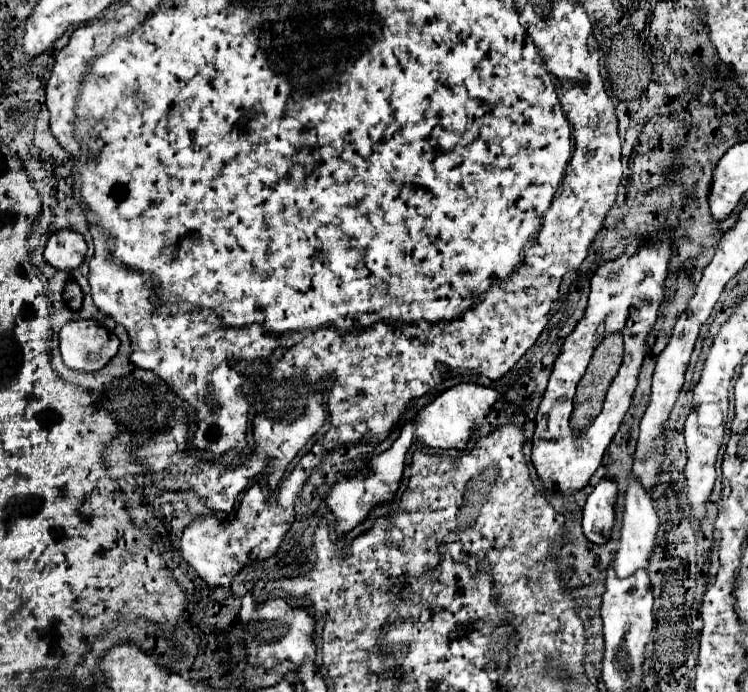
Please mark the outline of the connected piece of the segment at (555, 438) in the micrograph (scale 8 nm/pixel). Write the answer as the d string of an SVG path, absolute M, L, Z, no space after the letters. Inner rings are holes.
M669 231L659 233L659 241L653 245L633 243L627 247L627 253L615 261L603 263L593 279L589 303L583 319L577 323L573 333L565 339L561 353L553 365L553 373L549 377L549 385L541 399L537 417L535 417L535 435L531 461L537 469L539 479L543 481L547 491L559 491L563 495L571 495L577 489L583 489L591 475L601 465L603 453L609 447L613 435L619 429L623 415L631 405L633 391L637 387L637 375L645 357L645 337L657 319L657 309L663 301L663 285L667 279L667 263L671 257L671 237ZM611 333L621 333L625 351L619 373L609 385L603 411L597 415L591 427L577 433L569 425L569 415L573 411L573 395L579 379L589 365L589 359L595 347Z

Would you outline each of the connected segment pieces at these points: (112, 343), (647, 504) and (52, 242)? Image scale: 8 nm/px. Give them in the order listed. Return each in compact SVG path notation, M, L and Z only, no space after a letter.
M81 317L61 327L59 341L65 365L79 371L99 371L119 349L119 339L113 331L101 327L95 319Z
M631 477L629 489L627 489L627 495L625 495L625 515L623 515L623 529L621 529L621 547L619 547L619 551L615 555L615 561L613 561L613 569L615 569L615 573L619 577L631 577L635 571L649 567L649 561L653 557L653 549L657 545L657 541L655 541L657 529L659 529L659 519L657 519L657 513L653 509L653 499Z
M59 229L47 241L45 259L61 271L71 271L83 263L85 251L87 245L83 235L73 229Z

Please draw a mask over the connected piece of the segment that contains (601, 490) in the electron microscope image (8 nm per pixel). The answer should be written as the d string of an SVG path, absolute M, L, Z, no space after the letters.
M605 477L589 495L583 509L583 533L591 543L603 545L611 537L615 521L615 501L619 487L615 479Z

